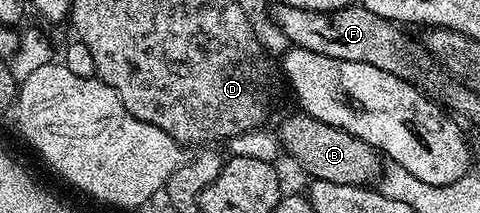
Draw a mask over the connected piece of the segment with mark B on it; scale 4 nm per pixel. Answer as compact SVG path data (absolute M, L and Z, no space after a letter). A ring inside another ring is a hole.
M303 113L288 115L275 128L285 156L289 155L300 167L309 171L312 179L330 181L338 185L368 185L379 176L382 163L375 148L366 141L346 133L326 121L318 121ZM372 179L372 180L371 180Z

